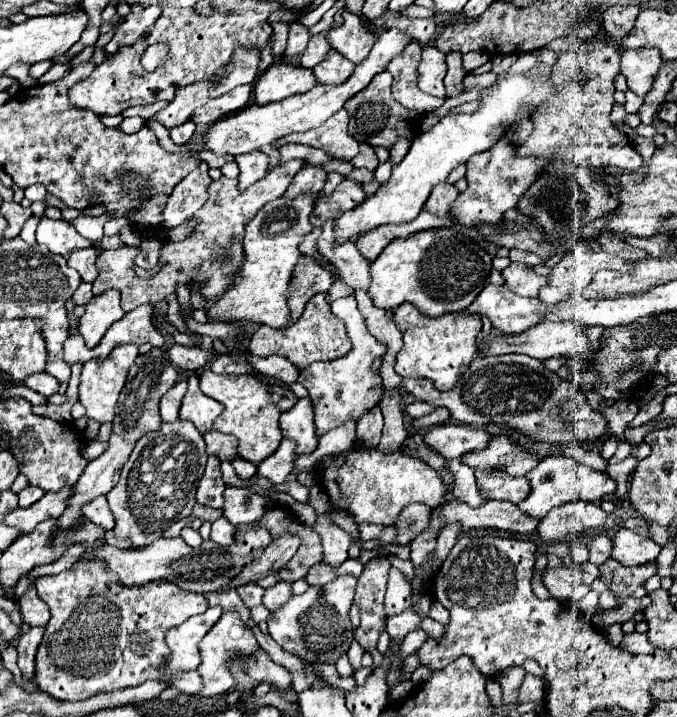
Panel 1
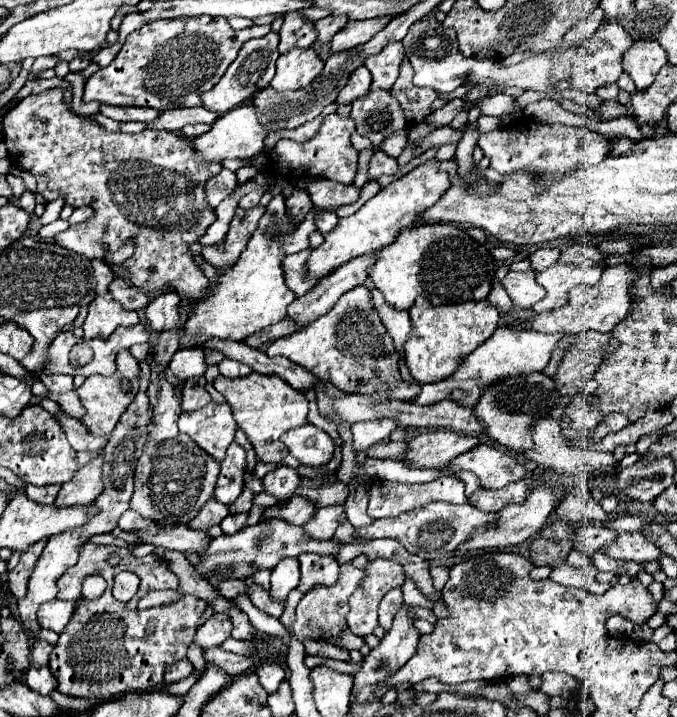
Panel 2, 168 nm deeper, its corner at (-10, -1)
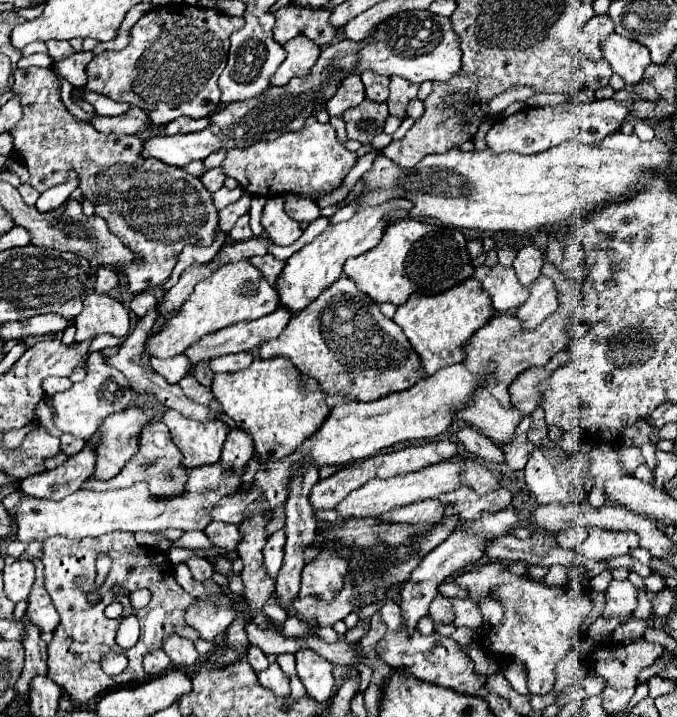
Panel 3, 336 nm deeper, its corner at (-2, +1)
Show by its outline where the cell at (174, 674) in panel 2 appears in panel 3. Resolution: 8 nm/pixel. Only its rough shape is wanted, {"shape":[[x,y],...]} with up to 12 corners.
{"shape":[[164,650],[146,654],[144,670],[150,676],[172,670]]}

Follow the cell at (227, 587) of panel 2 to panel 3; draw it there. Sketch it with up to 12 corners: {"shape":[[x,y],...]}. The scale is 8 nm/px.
{"shape":[[200,556],[186,560],[192,576],[200,582],[212,580],[214,568]]}

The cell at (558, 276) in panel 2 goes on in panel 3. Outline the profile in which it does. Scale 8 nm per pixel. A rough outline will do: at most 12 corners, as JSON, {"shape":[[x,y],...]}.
{"shape":[[538,276],[530,298],[516,310],[526,328],[558,308],[556,284]]}

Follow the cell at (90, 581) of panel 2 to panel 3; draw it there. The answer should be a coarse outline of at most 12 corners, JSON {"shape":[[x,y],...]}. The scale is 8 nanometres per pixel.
{"shape":[[40,559],[35,566],[36,582],[28,598],[26,618],[44,632],[54,632],[58,612],[44,590]]}

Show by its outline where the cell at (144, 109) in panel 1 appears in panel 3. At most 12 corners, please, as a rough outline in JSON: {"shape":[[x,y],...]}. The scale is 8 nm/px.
{"shape":[[82,92],[98,116],[120,116],[130,106],[102,98],[94,92]]}

